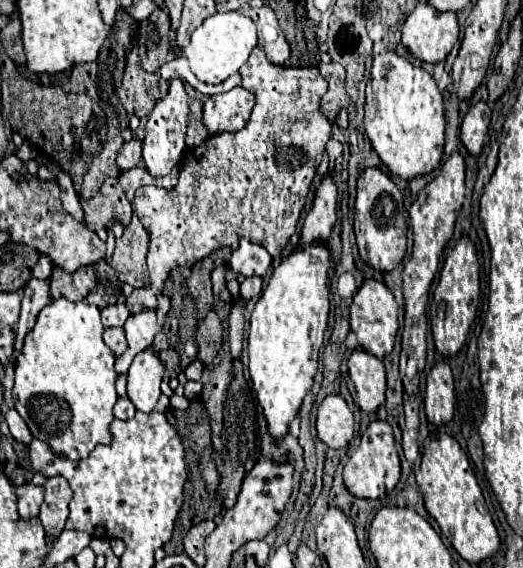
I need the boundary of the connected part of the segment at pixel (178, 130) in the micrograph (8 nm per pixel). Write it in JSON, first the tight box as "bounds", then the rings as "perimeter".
{"bounds":[142,77,188,177],"perimeter":[[[180,77],[170,79],[168,81],[168,93],[164,99],[158,99],[152,113],[148,115],[146,121],[146,137],[144,137],[144,145],[142,145],[142,159],[146,163],[148,173],[152,173],[152,177],[164,177],[168,175],[182,159],[186,143],[184,143],[184,135],[186,135],[186,123],[188,123],[188,103],[186,103],[186,91],[184,91],[184,81]]]}

